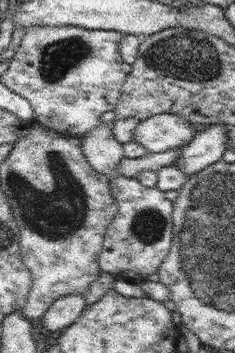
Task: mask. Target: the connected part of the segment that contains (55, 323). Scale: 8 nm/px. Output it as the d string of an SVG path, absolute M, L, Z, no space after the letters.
M69 294L56 298L55 302L42 316L43 329L46 333L62 331L67 328L87 306L87 300L83 294Z

